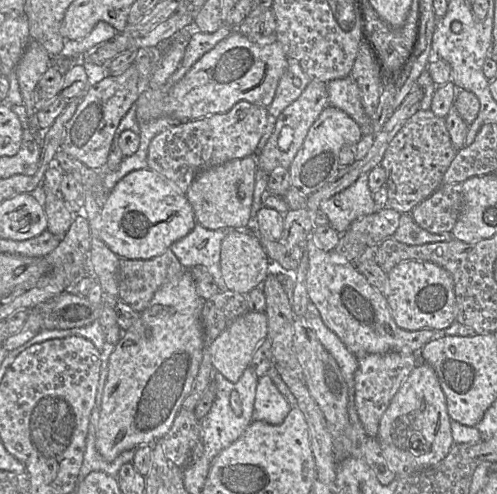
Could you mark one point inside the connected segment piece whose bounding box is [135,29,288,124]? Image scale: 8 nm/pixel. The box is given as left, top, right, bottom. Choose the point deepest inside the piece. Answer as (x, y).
(237, 69)

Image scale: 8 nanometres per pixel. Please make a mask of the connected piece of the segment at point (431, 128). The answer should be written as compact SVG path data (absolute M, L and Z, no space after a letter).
M430 109L417 111L392 139L380 163L386 172L386 207L400 214L410 213L442 185L443 176L457 152L444 118L437 117Z

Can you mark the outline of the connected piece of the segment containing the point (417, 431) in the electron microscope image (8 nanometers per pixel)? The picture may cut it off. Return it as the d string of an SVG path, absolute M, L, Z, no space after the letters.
M417 364L391 400L384 412L376 436L390 468L397 476L410 476L441 462L454 445L451 418L448 414L446 396L434 369L426 364Z

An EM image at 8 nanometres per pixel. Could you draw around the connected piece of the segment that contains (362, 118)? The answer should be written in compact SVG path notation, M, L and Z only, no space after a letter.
M347 76L327 83L328 103L353 118L364 133L372 132L372 123L366 115L361 102L361 92L352 78Z

